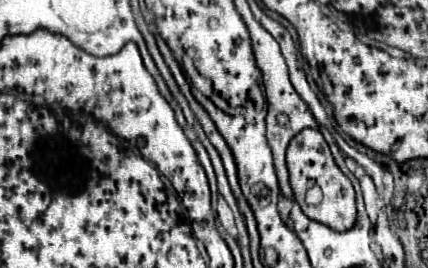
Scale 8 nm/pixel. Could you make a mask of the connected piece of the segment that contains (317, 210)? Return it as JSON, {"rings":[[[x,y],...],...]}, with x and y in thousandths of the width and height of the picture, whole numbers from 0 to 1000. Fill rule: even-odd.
{"rings":[[[715,478],[692,500],[678,522],[678,545],[668,560],[668,619],[678,642],[678,687],[687,709],[687,739],[701,761],[706,791],[738,828],[752,828],[771,851],[785,851],[790,866],[818,858],[832,828],[832,739],[827,739],[827,701],[822,679],[799,649],[799,634],[785,619],[771,552],[741,478]],[[748,694],[757,709],[757,739],[743,769],[715,769],[710,724],[720,701]]]}

